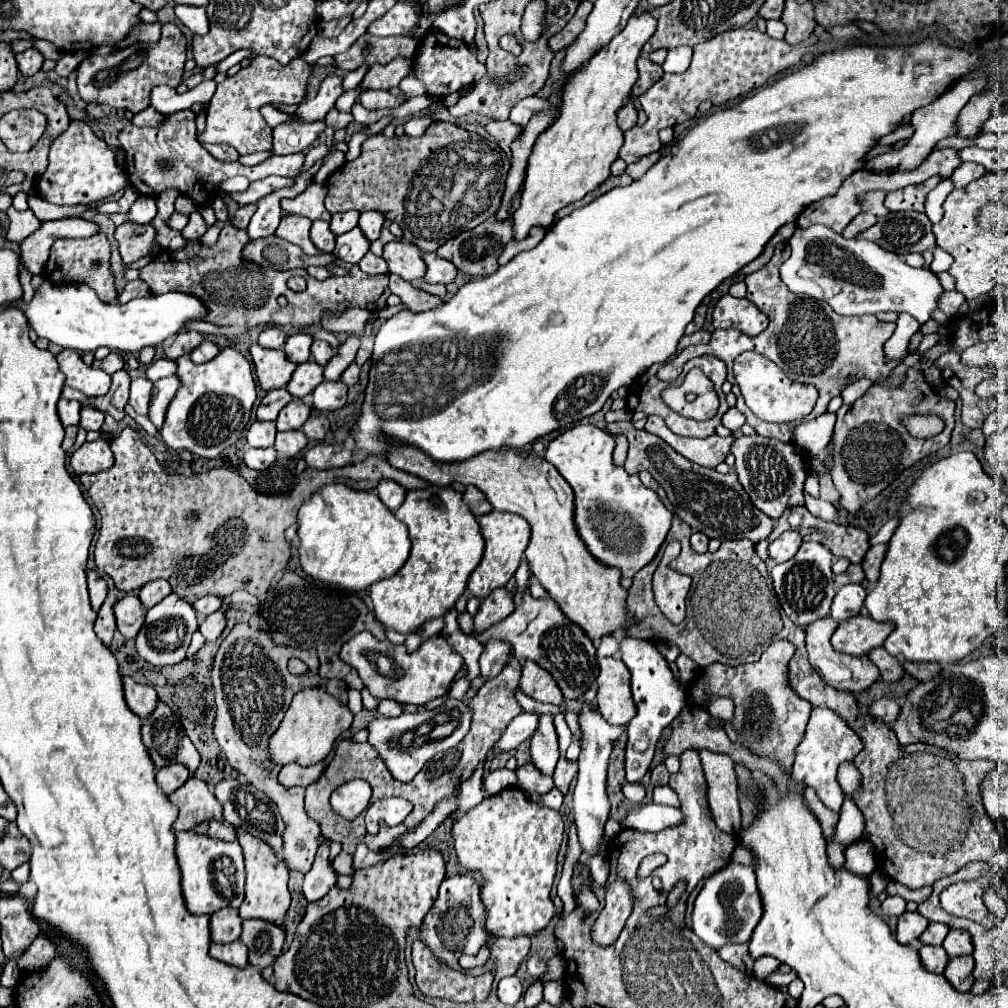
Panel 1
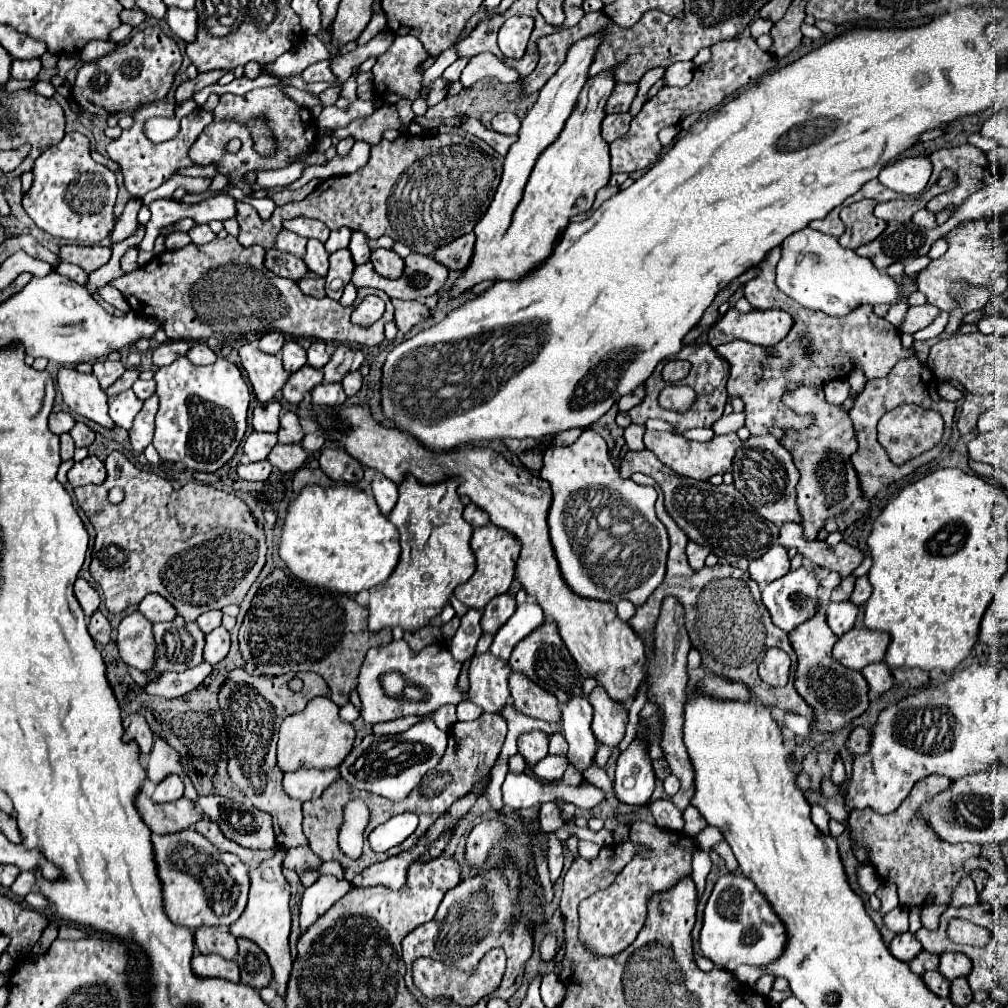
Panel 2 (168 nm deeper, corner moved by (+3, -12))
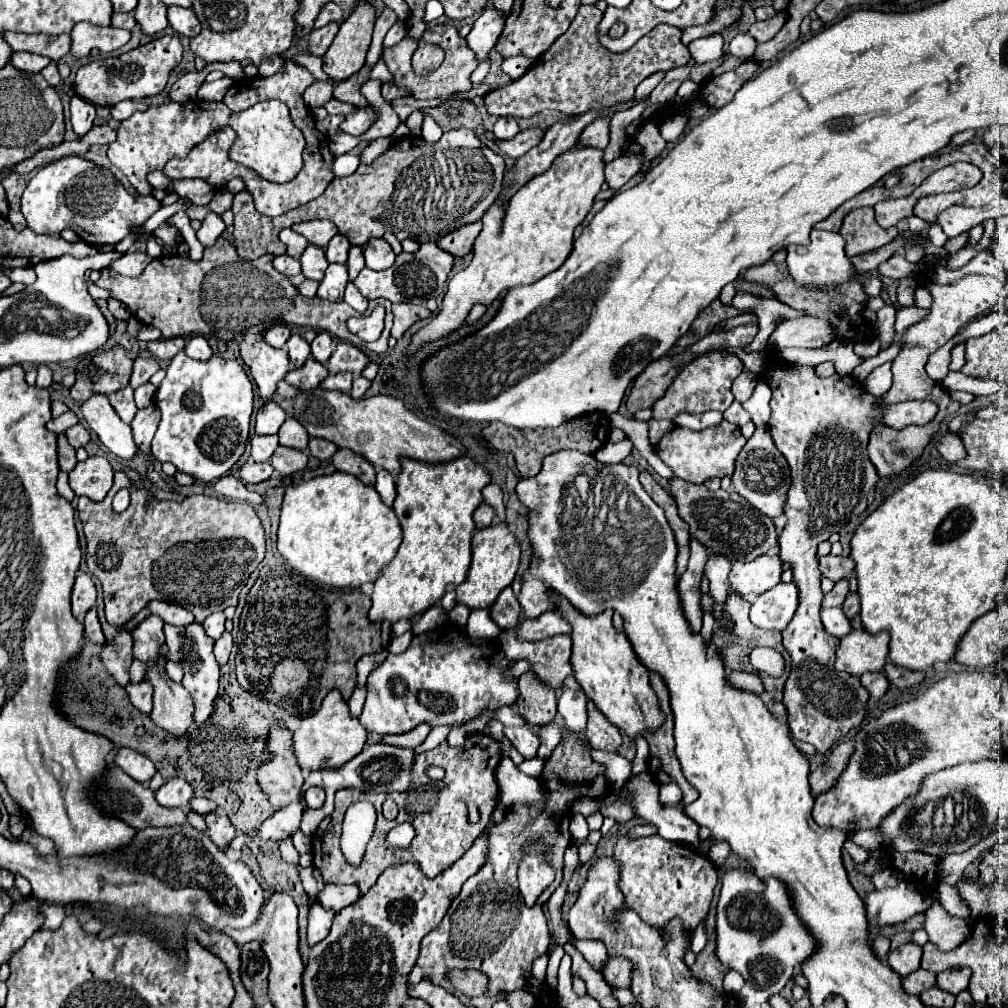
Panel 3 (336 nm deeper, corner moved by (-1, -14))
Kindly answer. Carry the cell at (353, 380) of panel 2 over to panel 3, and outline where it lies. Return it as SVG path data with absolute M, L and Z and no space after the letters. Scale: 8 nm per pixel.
M363 375L355 377L355 381L353 381L353 389L351 389L351 397L361 399L369 387L371 387L371 381L369 381L369 379L365 379Z

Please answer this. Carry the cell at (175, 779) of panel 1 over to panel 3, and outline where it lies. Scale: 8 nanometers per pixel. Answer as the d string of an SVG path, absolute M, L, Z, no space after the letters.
M171 779L161 785L161 789L155 793L155 799L163 807L179 807L187 811L189 799L193 797L193 787L185 779Z

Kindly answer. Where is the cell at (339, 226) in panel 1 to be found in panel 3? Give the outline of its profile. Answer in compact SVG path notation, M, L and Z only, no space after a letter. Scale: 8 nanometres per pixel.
M335 235L329 245L327 245L327 261L329 263L345 263L347 261L347 251L349 251L351 243L343 237L343 235Z

